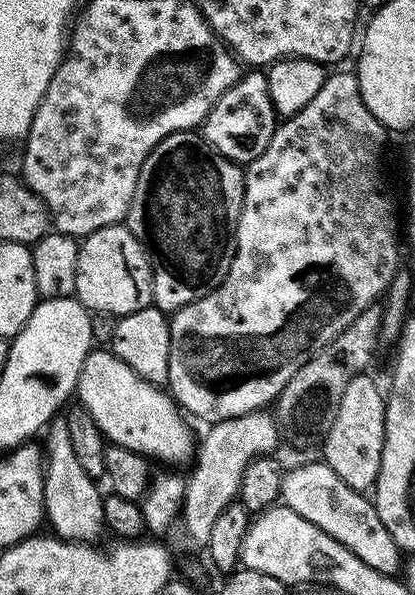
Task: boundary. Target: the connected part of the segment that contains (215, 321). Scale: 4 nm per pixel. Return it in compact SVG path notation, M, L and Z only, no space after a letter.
M330 72L325 78L323 87L315 94L315 99L303 107L294 117L286 117L278 124L271 135L271 143L263 155L259 155L253 161L248 162L245 169L245 194L243 195L243 207L237 220L237 232L235 234L235 248L233 262L227 271L227 279L215 287L203 299L195 299L195 303L187 303L187 307L177 310L169 317L169 379L167 382L168 392L174 401L186 414L194 413L202 417L205 423L231 419L239 415L256 413L264 410L268 403L276 402L277 396L287 387L291 375L307 363L315 354L343 327L347 327L357 317L358 313L374 304L388 290L397 274L399 262L397 262L397 205L389 194L389 185L385 182L385 169L381 166L381 160L385 157L385 136L387 130L384 125L367 111L367 103L363 103L359 91L359 79L356 72L333 73Z

